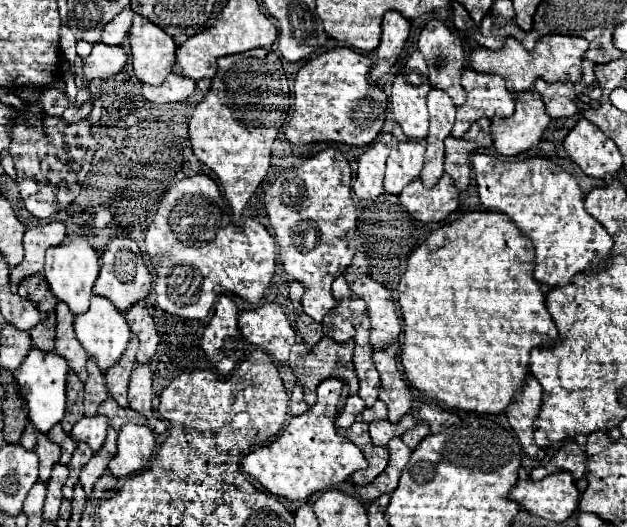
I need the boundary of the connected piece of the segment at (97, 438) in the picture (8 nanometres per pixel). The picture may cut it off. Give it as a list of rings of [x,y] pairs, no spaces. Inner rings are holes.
[[[106,416],[82,418],[80,422],[74,424],[70,436],[78,442],[86,442],[92,448],[92,452],[96,454],[106,440],[106,428],[108,428],[108,418]]]

